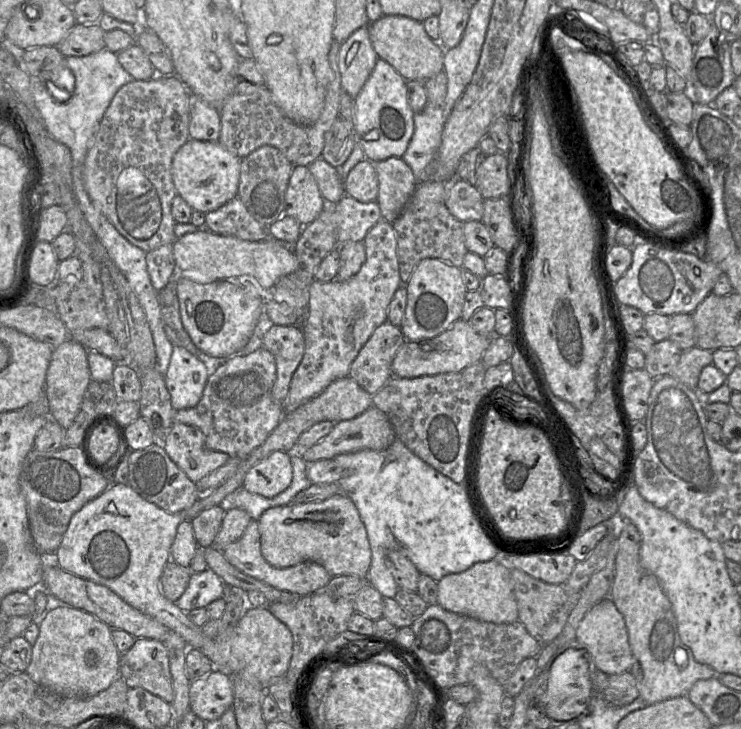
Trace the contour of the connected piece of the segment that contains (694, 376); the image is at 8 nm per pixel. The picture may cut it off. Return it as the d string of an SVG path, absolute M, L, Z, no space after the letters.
M697 346L683 349L678 363L669 375L691 389L697 389L702 369L713 362L712 352Z

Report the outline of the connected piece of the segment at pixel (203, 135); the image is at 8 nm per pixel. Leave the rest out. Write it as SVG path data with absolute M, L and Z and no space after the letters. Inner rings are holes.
M190 93L189 112L190 138L200 141L218 142L221 132L219 109Z

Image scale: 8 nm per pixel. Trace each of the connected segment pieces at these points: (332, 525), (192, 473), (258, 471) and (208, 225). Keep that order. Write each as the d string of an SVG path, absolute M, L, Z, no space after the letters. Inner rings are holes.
M343 493L320 502L270 508L260 516L258 523L262 556L275 568L314 562L323 566L331 577L367 577L371 548L366 529L354 503Z
M184 423L173 424L163 448L194 483L226 464L230 458L224 452L209 449L203 432Z
M274 451L246 473L242 487L251 493L274 498L289 487L292 478L290 454Z
M236 196L219 209L205 214L205 228L211 232L240 238L246 241L261 241L270 237L268 227L259 223Z

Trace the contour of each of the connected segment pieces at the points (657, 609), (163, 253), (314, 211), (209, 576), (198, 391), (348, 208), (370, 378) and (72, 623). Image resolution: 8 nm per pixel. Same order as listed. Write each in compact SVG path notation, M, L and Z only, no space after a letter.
M620 522L620 537L615 561L615 578L609 597L623 615L633 654L630 669L635 677L639 696L649 705L687 696L698 680L717 676L708 665L697 662L689 647L682 643L672 604L653 574L640 561L641 535L633 522Z
M173 244L163 245L146 253L147 270L151 283L158 292L162 290L175 274Z
M293 166L284 196L283 215L297 220L302 226L310 224L328 204L323 199L315 178L307 166Z
M210 568L200 573L192 573L189 584L174 603L185 613L197 608L205 608L211 602L223 597L225 583Z
M174 346L171 361L164 375L175 410L195 407L203 395L210 370L185 348Z
M344 195L334 205L338 244L363 241L367 232L382 219L376 201L362 203Z
M385 321L360 349L348 376L370 395L375 394L392 377L392 361L405 341L400 327Z
M59 607L38 619L39 636L32 645L31 662L26 669L29 677L46 690L63 697L91 697L107 689L119 677L121 654L106 623L94 615L74 607Z

